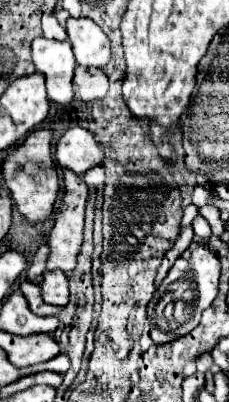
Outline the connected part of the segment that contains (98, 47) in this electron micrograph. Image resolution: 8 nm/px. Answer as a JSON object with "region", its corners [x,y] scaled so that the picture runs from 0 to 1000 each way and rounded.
{"region":[[[297,45],[288,75],[341,159],[454,169],[480,154],[480,100],[410,50]]]}

